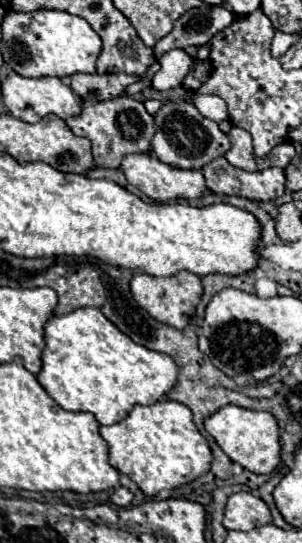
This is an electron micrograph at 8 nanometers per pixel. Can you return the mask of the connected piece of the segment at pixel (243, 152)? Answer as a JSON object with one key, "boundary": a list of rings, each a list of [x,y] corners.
{"boundary":[[[232,126],[228,138],[230,138],[232,146],[230,146],[228,154],[224,154],[224,158],[228,158],[228,162],[232,166],[244,168],[244,170],[264,170],[264,168],[272,166],[272,164],[258,164],[258,158],[252,150],[252,136],[246,130]]]}

